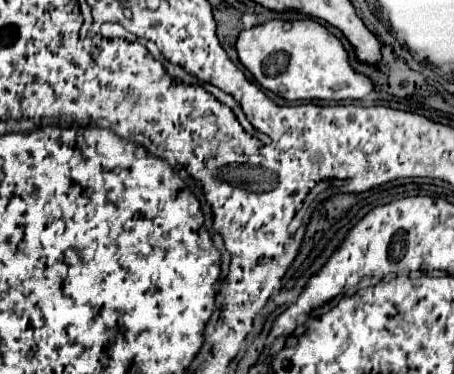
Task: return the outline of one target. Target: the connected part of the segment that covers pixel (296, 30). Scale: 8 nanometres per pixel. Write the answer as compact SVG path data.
M273 19L241 31L235 47L239 61L253 73L255 81L287 101L353 101L373 91L371 79L351 69L341 41L317 21Z

